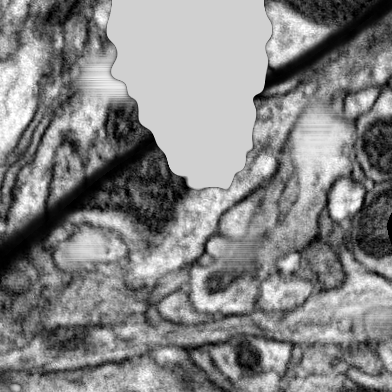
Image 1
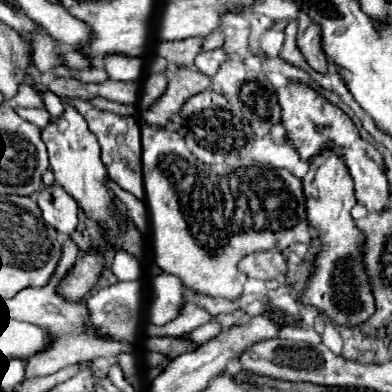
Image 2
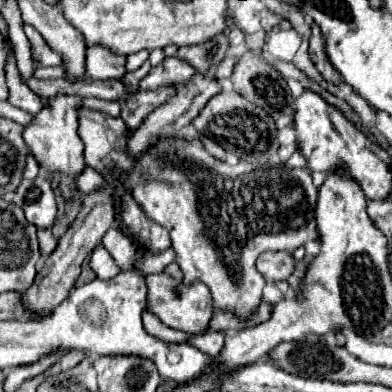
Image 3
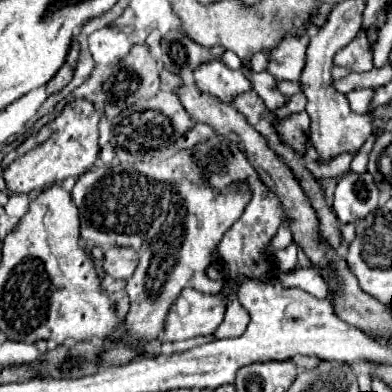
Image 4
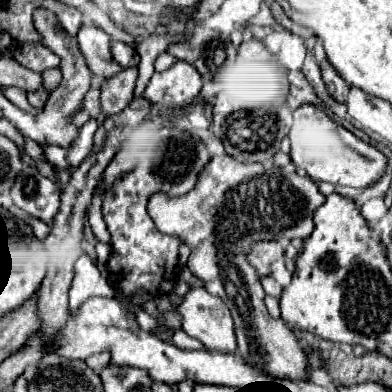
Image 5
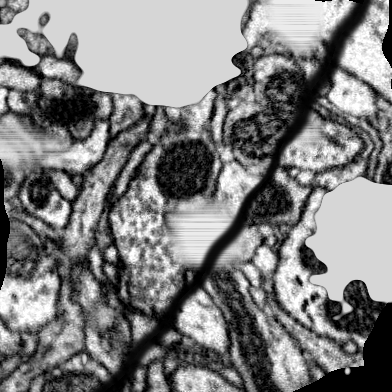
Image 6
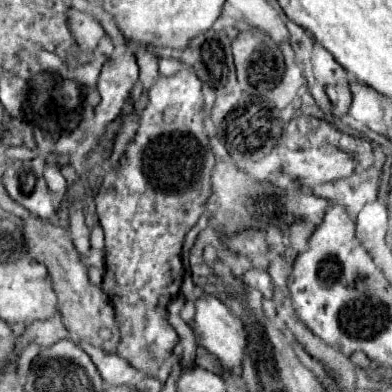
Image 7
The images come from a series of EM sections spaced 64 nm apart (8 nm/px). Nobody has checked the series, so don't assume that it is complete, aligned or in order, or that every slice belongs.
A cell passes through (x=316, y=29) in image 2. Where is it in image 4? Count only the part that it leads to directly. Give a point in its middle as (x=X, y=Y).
(x=62, y=77)

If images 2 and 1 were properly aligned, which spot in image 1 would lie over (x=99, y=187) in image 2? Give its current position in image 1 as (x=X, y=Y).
(x=298, y=174)

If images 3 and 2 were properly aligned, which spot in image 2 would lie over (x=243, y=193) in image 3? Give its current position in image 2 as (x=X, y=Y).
(x=226, y=193)

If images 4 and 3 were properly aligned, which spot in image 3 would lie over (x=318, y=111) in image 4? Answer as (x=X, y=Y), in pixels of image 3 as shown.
(x=73, y=111)

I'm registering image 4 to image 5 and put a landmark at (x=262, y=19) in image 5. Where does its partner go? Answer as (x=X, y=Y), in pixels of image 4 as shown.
(x=129, y=19)

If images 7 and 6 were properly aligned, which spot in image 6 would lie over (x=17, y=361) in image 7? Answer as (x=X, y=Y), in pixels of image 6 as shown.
(x=32, y=372)

